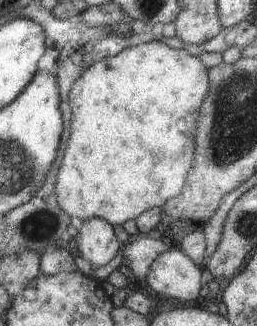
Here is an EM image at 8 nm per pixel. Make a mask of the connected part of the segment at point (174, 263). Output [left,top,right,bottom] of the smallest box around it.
[145,248,203,302]

